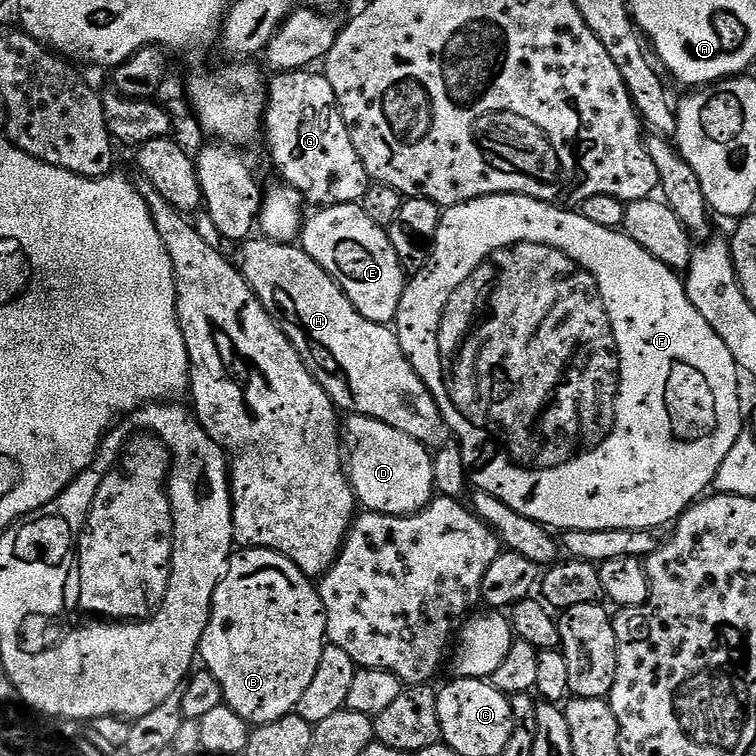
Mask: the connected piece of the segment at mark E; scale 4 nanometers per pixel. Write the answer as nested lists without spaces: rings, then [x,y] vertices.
[[[359,203],[355,204],[333,204],[321,207],[319,210],[305,219],[298,237],[299,247],[322,270],[326,270],[336,285],[340,287],[350,298],[350,302],[366,318],[375,324],[391,325],[398,314],[398,306],[402,302],[402,294],[406,283],[406,273],[404,267],[400,265],[398,254],[394,254],[394,246],[390,242],[387,231],[378,226],[378,222],[373,222],[370,214]]]

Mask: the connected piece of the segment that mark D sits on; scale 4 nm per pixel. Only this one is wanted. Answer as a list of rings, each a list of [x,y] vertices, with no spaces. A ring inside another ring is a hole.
[[[352,414],[349,415],[347,419],[348,420],[346,420],[346,423],[343,425],[342,432],[346,437],[347,443],[348,440],[352,443],[352,456],[350,452],[350,459],[346,464],[346,471],[352,481],[352,491],[356,493],[356,499],[359,507],[369,512],[381,512],[387,516],[412,516],[415,512],[420,512],[423,508],[425,508],[425,506],[434,499],[434,493],[437,491],[434,478],[434,456],[431,451],[428,453],[429,445],[418,438],[410,438],[410,434],[402,434],[402,430],[394,430],[394,426],[386,426],[386,422],[378,422],[374,418],[366,418],[365,416]]]

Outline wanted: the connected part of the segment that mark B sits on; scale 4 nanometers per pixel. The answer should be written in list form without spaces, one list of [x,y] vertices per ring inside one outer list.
[[[240,548],[233,551],[226,574],[214,590],[212,614],[200,639],[198,656],[202,664],[204,660],[207,672],[218,678],[224,704],[249,725],[259,726],[295,713],[297,702],[314,679],[314,670],[318,670],[327,640],[328,623],[317,585],[281,552],[270,548]]]

